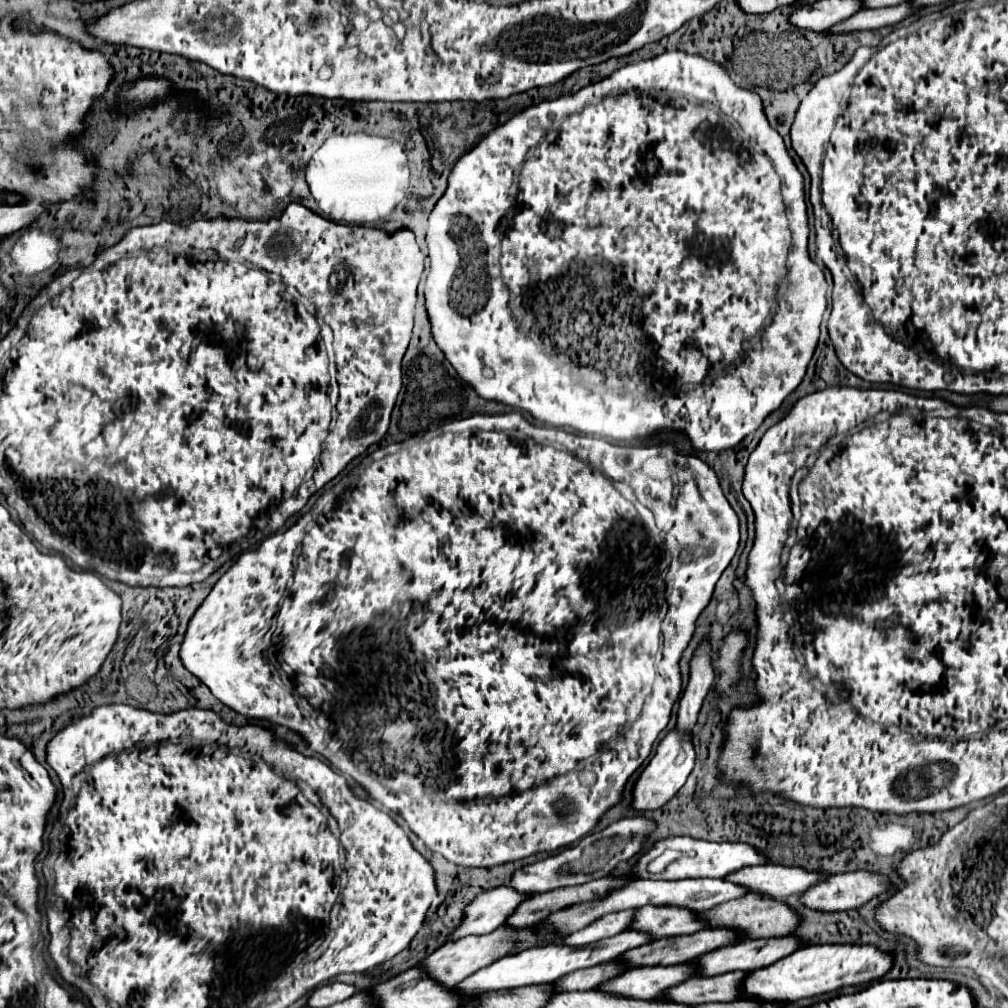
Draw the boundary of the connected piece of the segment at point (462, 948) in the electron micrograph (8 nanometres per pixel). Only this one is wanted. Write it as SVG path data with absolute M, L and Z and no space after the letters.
M499 926L495 932L485 934L485 936L467 936L461 938L459 942L447 942L443 946L439 946L437 950L433 950L431 954L427 954L417 968L425 970L427 976L431 976L433 980L441 982L443 986L455 986L457 982L461 982L463 978L467 978L469 974L473 974L475 970L493 964L495 960L503 958L507 952L511 950L523 950L523 948L533 948L533 946L541 946L541 944L551 944L557 942L557 936L553 932L541 930L541 932L531 932L527 928L509 928L509 926Z

